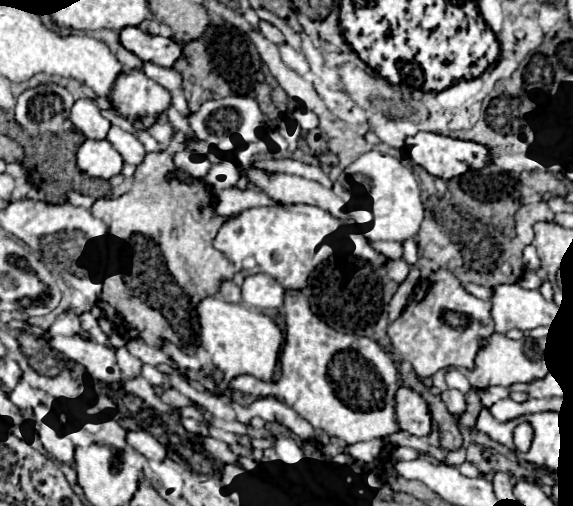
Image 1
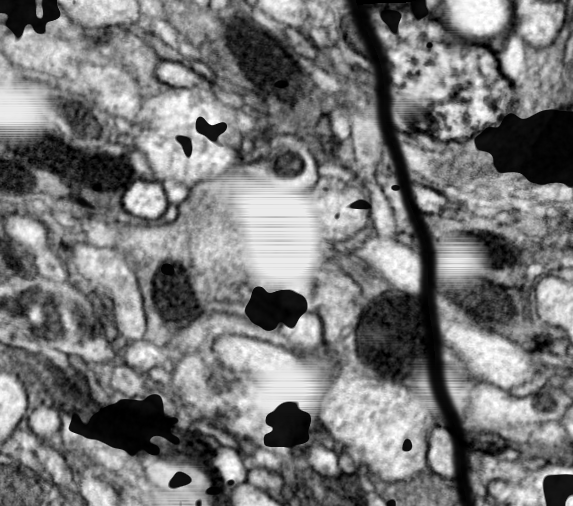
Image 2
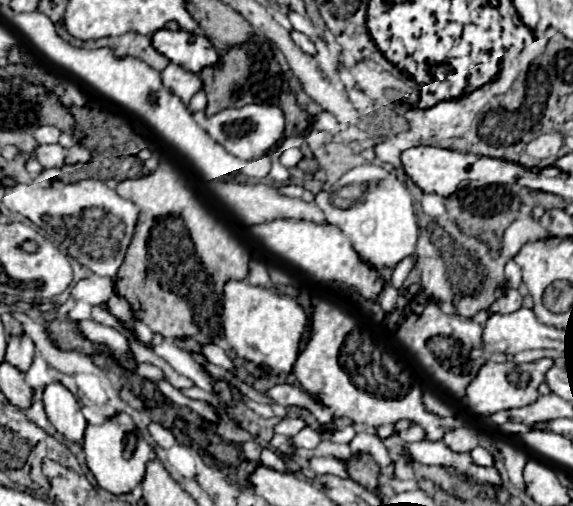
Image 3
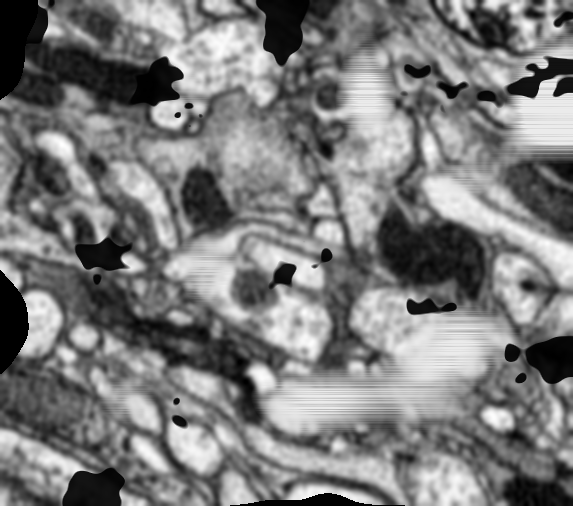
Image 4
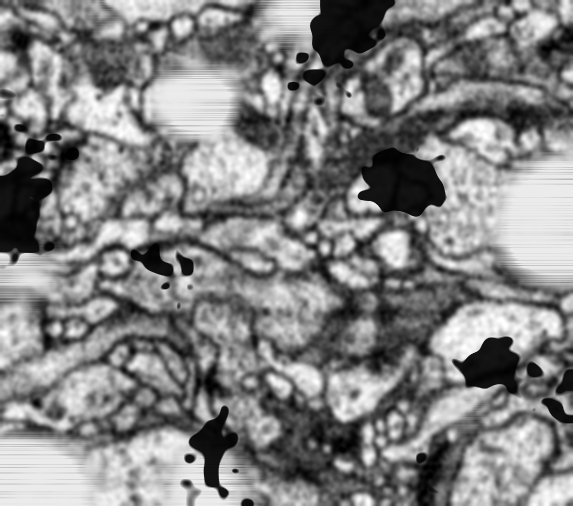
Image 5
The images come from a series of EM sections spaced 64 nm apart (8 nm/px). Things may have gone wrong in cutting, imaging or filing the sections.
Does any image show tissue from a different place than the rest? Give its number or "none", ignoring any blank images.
5

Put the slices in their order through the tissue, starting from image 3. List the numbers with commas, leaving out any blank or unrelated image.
3, 1, 2, 4

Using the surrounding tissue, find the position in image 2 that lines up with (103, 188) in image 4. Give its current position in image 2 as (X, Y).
(73, 274)

